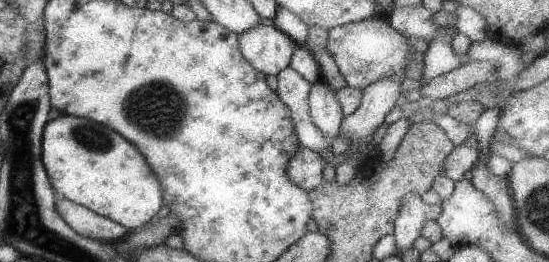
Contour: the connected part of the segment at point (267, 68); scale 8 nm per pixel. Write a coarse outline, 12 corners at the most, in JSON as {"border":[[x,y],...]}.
{"border":[[274,25],[238,35],[242,56],[263,75],[277,75],[298,46]]}

